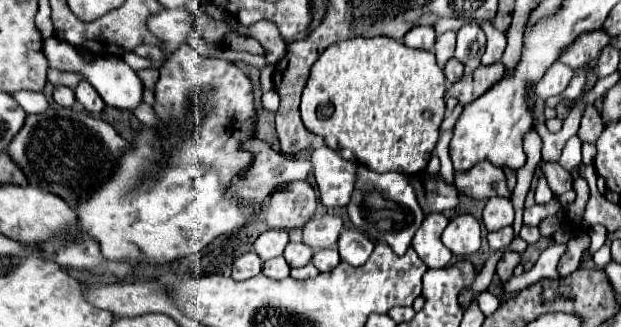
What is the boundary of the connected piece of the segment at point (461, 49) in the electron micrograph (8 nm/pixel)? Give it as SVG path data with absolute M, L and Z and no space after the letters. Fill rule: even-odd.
M465 22L457 32L457 50L455 58L467 68L475 70L481 64L485 52L485 32L477 22Z

